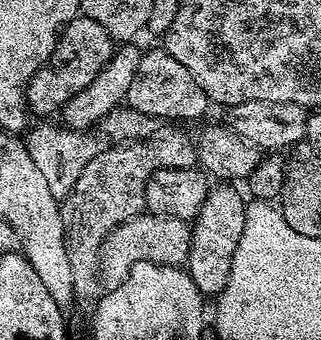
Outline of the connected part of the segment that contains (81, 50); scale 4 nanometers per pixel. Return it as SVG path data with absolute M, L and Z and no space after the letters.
M78 16L70 20L63 29L61 37L58 38L51 56L35 72L35 76L29 81L27 87L27 106L30 111L37 114L56 115L66 104L73 99L111 60L115 49L115 40L103 28L103 24L98 24L96 20L91 20L84 16Z

